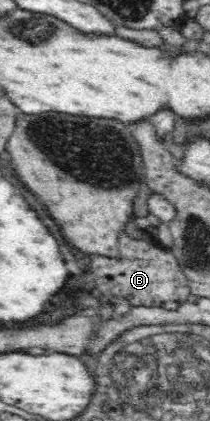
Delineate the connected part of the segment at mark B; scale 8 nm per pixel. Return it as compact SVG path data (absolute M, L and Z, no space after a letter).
M125 231L120 234L118 248L120 253L118 258L93 255L86 270L92 274L96 282L96 291L104 295L102 311L98 313L100 317L107 319L115 316L112 307L105 306L105 302L112 295L124 297L131 306L164 307L166 309L175 309L182 301L188 300L191 292L189 280L170 250L144 242L141 238L132 238Z

